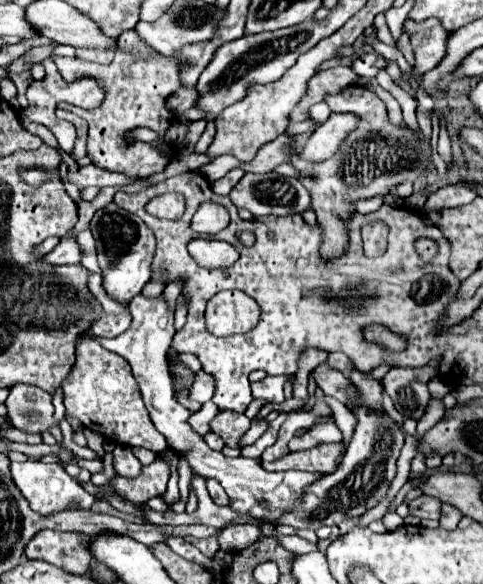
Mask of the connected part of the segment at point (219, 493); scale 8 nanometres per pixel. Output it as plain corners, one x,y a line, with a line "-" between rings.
208,480
208,492
210,492
212,500
214,500
218,506
228,506
228,504
230,504
230,498
228,498
228,494
224,492
224,488
222,488
218,482
214,482
214,480

